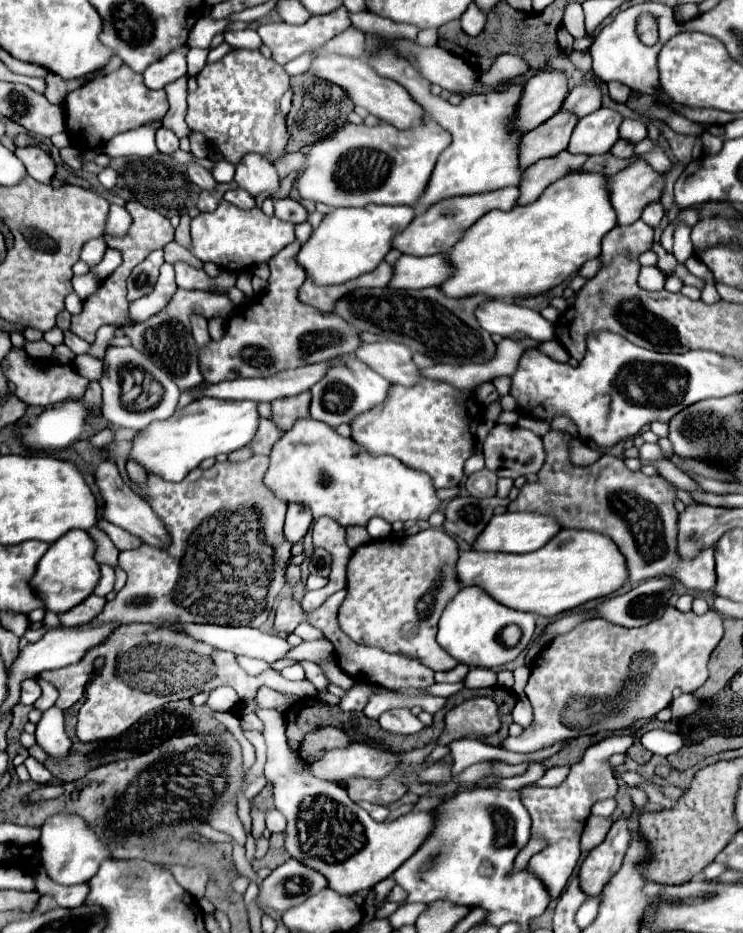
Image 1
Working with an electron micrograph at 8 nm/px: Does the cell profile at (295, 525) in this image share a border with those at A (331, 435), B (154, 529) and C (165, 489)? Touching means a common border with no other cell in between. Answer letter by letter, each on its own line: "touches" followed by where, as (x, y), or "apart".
A: touches (304, 506)
B: apart
C: touches (284, 525)

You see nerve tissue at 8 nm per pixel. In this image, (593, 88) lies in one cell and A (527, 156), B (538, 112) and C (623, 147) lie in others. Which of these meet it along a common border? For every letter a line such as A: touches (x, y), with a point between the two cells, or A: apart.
A: touches (571, 111)
B: touches (565, 98)
C: apart

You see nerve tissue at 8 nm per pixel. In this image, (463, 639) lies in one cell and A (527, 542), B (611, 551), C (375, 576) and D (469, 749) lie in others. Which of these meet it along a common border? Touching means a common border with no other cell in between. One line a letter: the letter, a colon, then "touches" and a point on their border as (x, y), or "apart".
A: apart
B: touches (499, 601)
C: touches (438, 629)
D: apart

